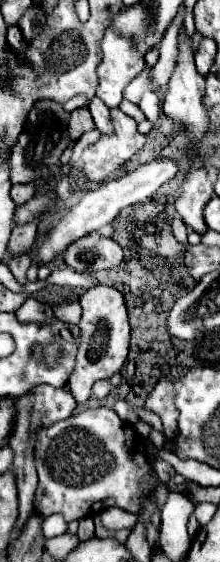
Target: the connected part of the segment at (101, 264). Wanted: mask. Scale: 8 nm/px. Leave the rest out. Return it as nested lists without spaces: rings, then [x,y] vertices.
[[[97,231],[83,235],[65,249],[65,263],[79,273],[115,269],[123,261],[123,249]]]

